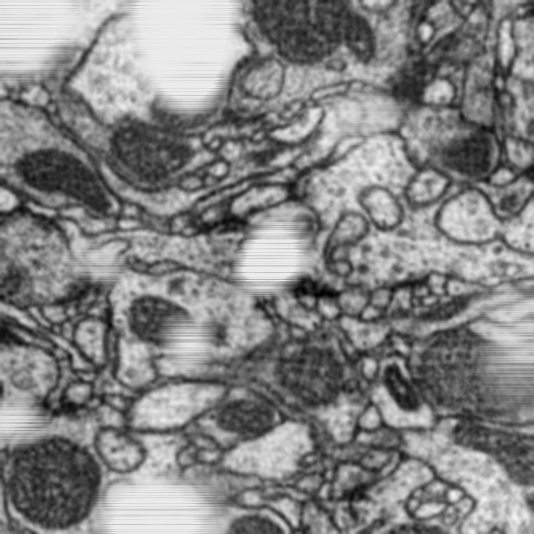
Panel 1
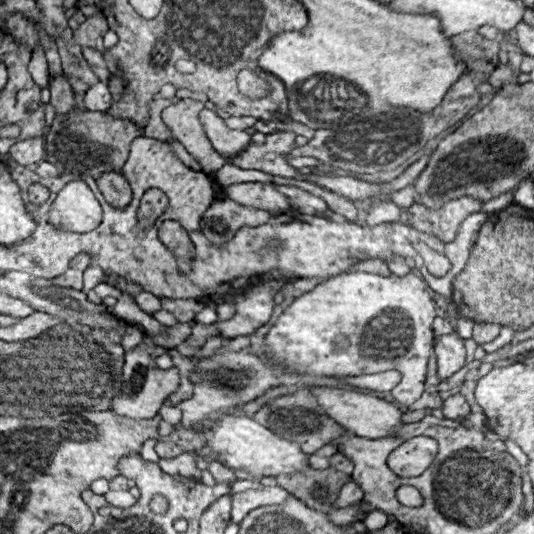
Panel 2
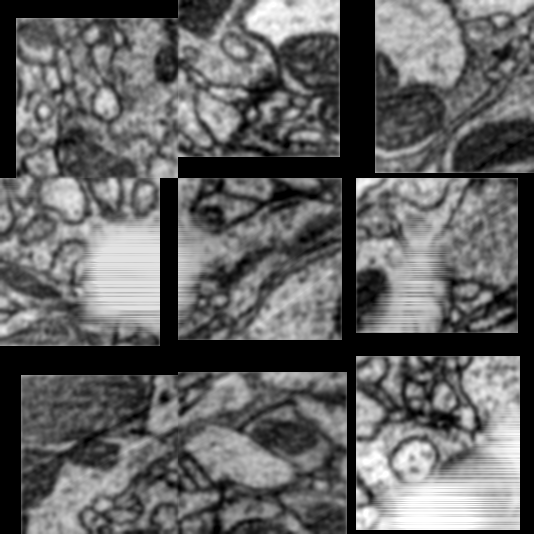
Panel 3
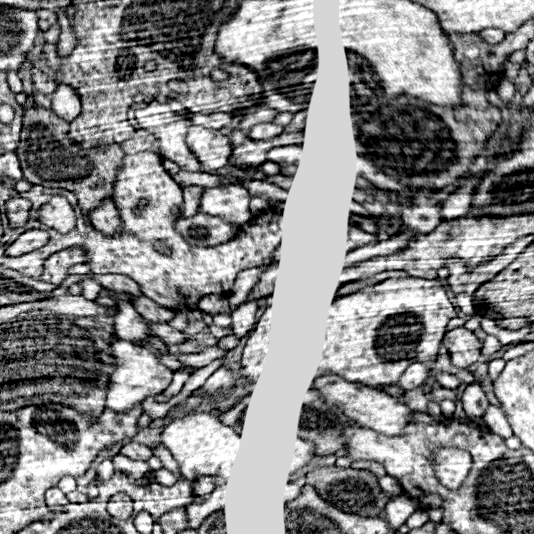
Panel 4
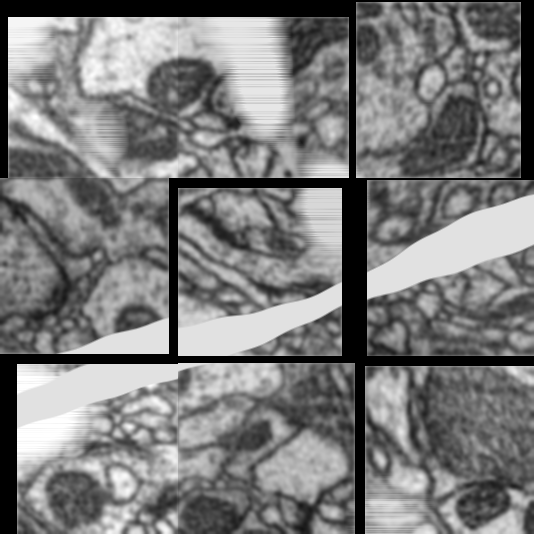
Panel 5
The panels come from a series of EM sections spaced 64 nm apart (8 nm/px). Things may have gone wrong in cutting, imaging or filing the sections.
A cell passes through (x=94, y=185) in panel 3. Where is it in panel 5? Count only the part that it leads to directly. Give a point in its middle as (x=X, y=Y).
(x=394, y=228)

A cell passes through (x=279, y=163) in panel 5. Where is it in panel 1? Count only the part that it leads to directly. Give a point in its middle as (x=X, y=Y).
(x=342, y=114)

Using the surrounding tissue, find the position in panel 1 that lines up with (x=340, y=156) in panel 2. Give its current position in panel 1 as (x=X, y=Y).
(x=180, y=167)

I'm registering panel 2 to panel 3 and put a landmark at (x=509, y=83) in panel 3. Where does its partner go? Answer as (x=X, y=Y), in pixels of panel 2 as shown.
(x=496, y=95)

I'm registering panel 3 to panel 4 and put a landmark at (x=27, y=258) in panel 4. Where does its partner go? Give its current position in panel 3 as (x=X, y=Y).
(x=40, y=250)

